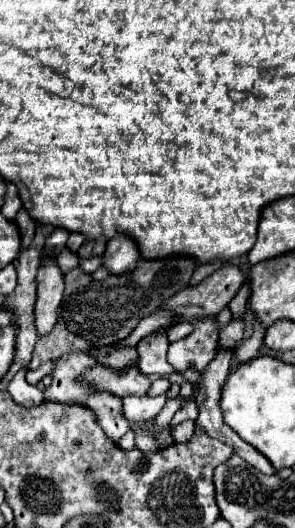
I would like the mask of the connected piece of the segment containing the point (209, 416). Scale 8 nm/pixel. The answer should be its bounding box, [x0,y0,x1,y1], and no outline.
[194,345,276,475]

